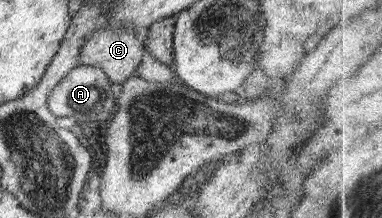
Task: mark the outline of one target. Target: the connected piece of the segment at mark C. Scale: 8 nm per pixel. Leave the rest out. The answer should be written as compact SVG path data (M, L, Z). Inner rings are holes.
M97 28L81 47L80 65L101 68L117 84L133 77L147 51L135 28Z

